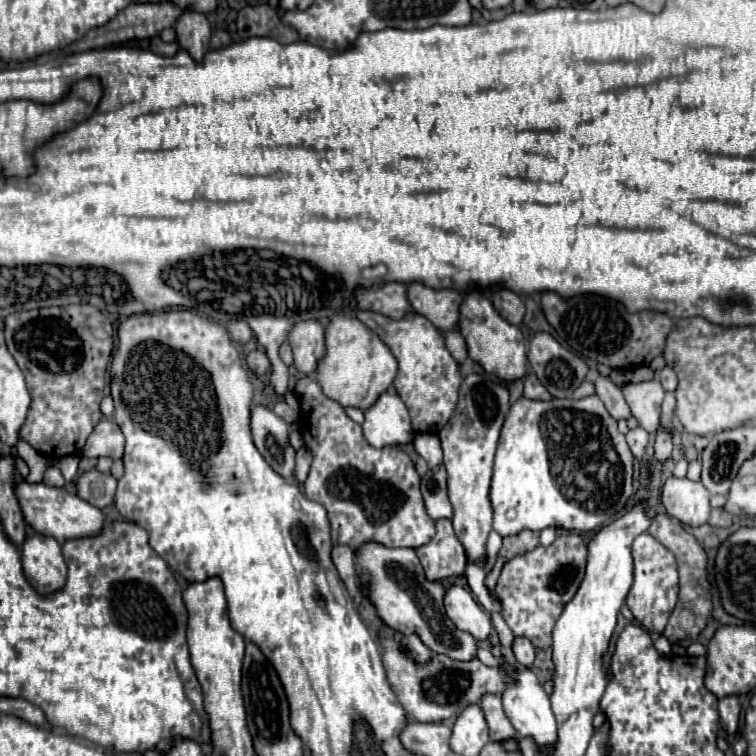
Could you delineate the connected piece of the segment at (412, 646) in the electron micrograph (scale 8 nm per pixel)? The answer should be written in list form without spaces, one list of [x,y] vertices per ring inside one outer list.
[[[409,635],[407,637],[407,653],[411,659],[423,663],[423,661],[429,661],[433,651],[419,639],[419,635]]]

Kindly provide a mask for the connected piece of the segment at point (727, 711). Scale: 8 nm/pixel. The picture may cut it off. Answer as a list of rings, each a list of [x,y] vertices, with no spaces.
[[[735,695],[723,697],[719,699],[719,717],[721,717],[721,727],[727,733],[735,733],[737,731],[737,723],[739,723],[739,699]]]

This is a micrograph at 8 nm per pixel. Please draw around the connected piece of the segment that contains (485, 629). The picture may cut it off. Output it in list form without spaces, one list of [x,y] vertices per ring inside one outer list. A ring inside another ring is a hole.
[[[453,585],[447,589],[445,595],[445,609],[449,619],[461,629],[471,633],[479,643],[489,641],[493,633],[491,617],[483,611],[471,591],[463,589],[461,585]]]

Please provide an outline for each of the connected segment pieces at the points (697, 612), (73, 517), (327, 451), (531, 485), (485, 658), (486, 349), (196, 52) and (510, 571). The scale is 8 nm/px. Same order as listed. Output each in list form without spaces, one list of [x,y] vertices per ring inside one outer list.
[[[655,515],[649,527],[649,533],[659,539],[677,559],[677,569],[679,569],[679,601],[669,617],[669,623],[663,631],[663,635],[669,639],[671,645],[683,641],[683,639],[695,639],[703,627],[707,625],[711,611],[713,611],[713,597],[711,597],[711,581],[705,579],[709,577],[709,557],[701,543],[683,529],[683,525],[669,515]]]
[[[21,481],[15,487],[15,493],[19,497],[19,505],[23,509],[25,521],[41,535],[55,537],[59,543],[65,543],[67,539],[81,539],[81,537],[95,537],[101,533],[105,525],[105,513],[87,501],[79,499],[77,495],[59,489],[59,487],[47,487],[45,483],[29,485]]]
[[[303,377],[295,383],[295,395],[299,397],[301,413],[299,413],[299,433],[305,441],[305,447],[311,451],[313,463],[307,481],[303,483],[305,495],[311,501],[321,503],[327,509],[331,521],[331,539],[335,545],[349,545],[357,549],[363,541],[379,541],[387,547],[421,547],[435,537],[435,521],[427,515],[423,497],[419,491],[421,477],[415,471],[409,455],[399,447],[375,449],[371,447],[363,433],[361,425],[351,421],[345,409],[323,395],[321,387],[313,377]]]
[[[521,397],[511,405],[503,423],[497,445],[491,481],[493,529],[505,535],[517,535],[523,529],[539,533],[545,527],[589,533],[611,523],[633,495],[633,453],[625,443],[625,435],[617,431],[617,421],[607,413],[599,397],[585,399],[551,399],[533,401]]]
[[[481,643],[481,645],[477,645],[477,657],[479,657],[479,661],[483,661],[485,665],[489,665],[489,667],[493,667],[493,665],[499,665],[499,659],[497,657],[493,657],[493,653],[491,653],[491,643]]]
[[[473,291],[465,297],[465,301],[461,305],[459,329],[465,335],[465,341],[469,347],[469,357],[473,361],[477,361],[487,373],[493,373],[503,381],[515,381],[515,379],[523,379],[527,375],[527,355],[525,355],[523,333],[519,331],[519,327],[515,327],[515,325],[507,323],[503,317],[499,317],[495,307],[483,293]]]
[[[185,9],[175,23],[175,31],[179,47],[189,51],[191,57],[195,57],[195,61],[201,61],[203,53],[207,53],[209,49],[211,39],[211,27],[207,17],[193,9]]]
[[[561,533],[549,547],[535,547],[525,555],[513,557],[503,565],[495,585],[495,597],[501,603],[501,615],[515,637],[527,637],[533,647],[549,649],[551,631],[563,607],[579,589],[585,573],[587,547],[577,533]]]

